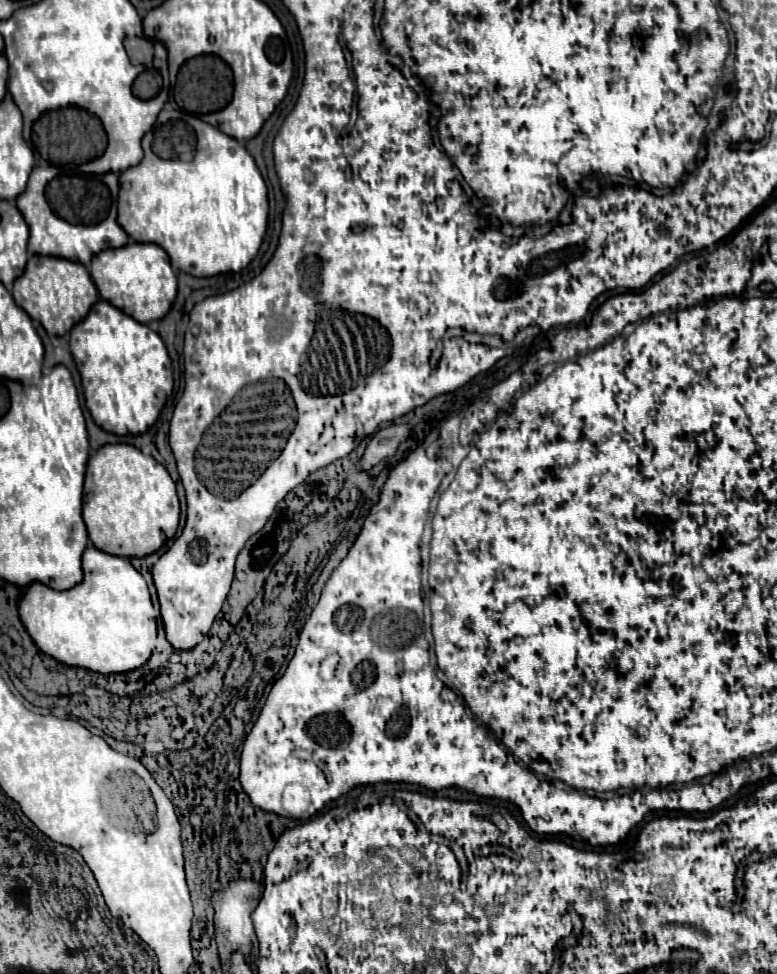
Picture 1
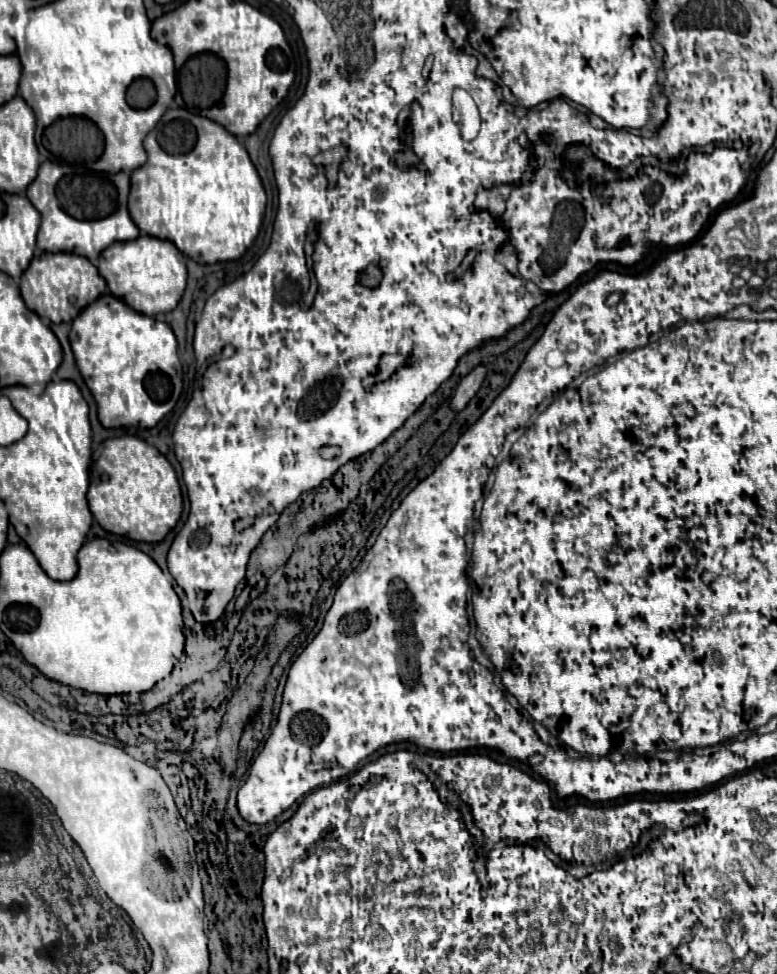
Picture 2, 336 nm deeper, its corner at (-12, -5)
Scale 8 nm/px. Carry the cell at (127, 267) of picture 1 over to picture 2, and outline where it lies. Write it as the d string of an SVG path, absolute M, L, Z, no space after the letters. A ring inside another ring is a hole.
M139 236L129 242L111 244L101 252L97 268L105 278L109 292L145 316L157 316L175 310L187 284L185 256L175 248L173 242L153 236Z

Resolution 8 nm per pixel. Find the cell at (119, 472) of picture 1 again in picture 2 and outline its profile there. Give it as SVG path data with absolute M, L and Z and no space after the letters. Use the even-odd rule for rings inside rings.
M135 436L105 442L93 466L87 500L101 528L135 542L161 542L175 528L183 512L181 486L173 466L155 446Z

